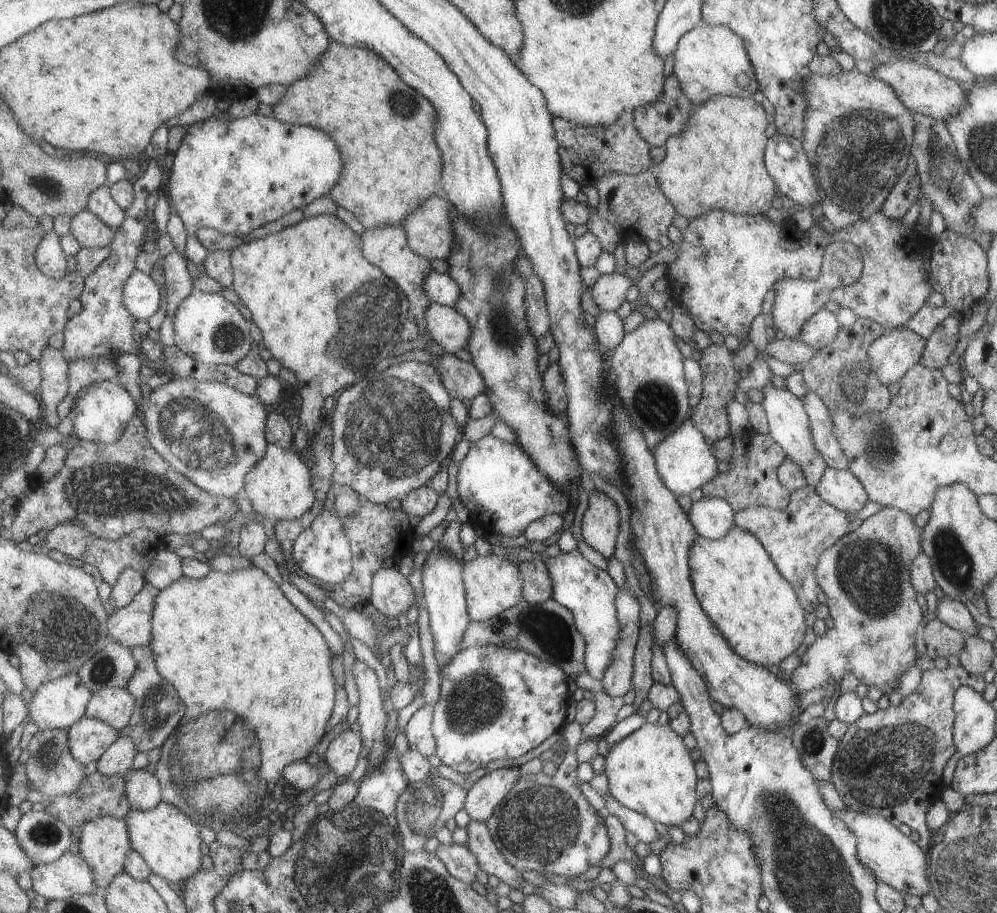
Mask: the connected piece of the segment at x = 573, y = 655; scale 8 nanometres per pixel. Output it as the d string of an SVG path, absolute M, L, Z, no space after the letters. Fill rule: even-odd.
M523 598L517 604L500 612L497 616L484 621L471 621L468 623L462 636L460 648L477 645L503 645L514 649L524 650L533 656L556 664L571 678L577 674L585 673L584 665L584 637L576 629L572 612L564 605L560 605L551 598L539 604L529 604Z

